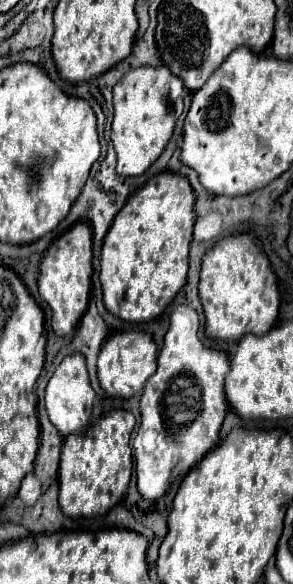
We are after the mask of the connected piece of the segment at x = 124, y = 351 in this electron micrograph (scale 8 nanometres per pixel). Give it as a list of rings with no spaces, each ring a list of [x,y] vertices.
[[[117,332],[107,338],[97,360],[97,378],[111,398],[131,398],[141,394],[145,380],[157,370],[157,346],[147,332]]]

